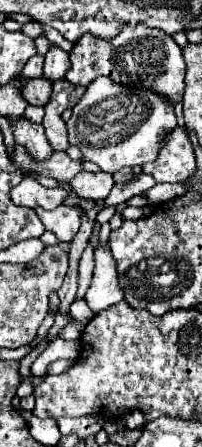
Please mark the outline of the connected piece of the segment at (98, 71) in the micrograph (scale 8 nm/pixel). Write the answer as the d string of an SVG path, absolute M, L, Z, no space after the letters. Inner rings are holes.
M127 25L119 37L111 41L99 41L97 37L81 37L71 51L71 69L67 81L87 87L99 75L109 75L119 85L147 85L147 89L159 89L171 103L183 99L185 89L185 61L179 45L173 37L159 33L159 29L147 29L147 25Z

